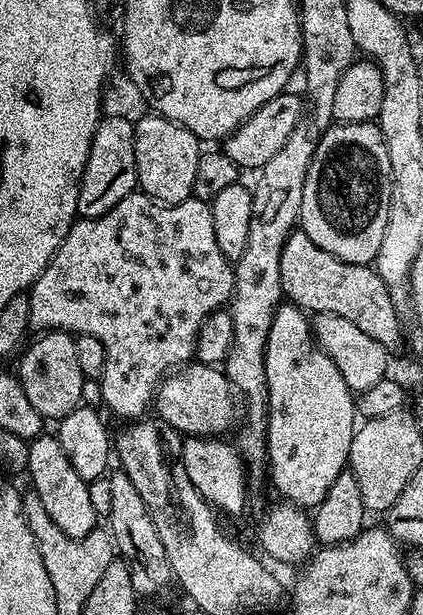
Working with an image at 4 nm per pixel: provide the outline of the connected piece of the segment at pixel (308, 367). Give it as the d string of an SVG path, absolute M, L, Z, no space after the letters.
M295 304L278 305L272 318L272 330L268 330L266 357L266 460L268 476L283 501L298 505L303 510L313 510L332 487L332 482L347 471L352 450L352 438L356 431L356 396L350 391L344 374L336 370L336 362L323 350L314 338L312 320Z

